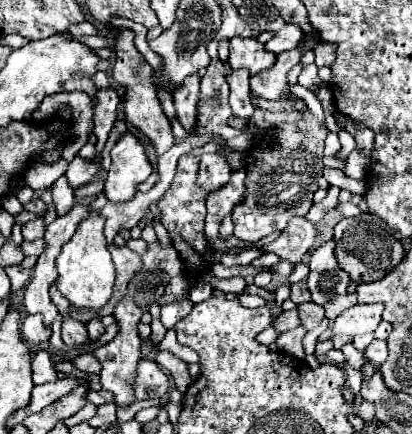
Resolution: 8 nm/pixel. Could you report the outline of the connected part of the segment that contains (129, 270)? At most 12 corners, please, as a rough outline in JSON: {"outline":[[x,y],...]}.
{"outline":[[108,245],[116,265],[116,285],[102,315],[110,315],[126,295],[142,261],[128,247]]}

